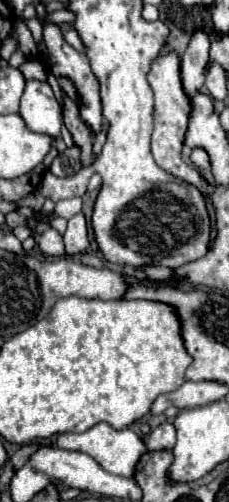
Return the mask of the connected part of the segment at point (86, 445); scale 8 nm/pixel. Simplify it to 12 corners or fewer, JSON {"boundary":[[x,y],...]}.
{"boundary":[[101,422],[59,434],[57,446],[85,452],[107,472],[133,476],[145,442]]}

